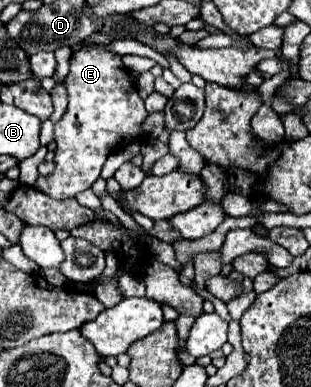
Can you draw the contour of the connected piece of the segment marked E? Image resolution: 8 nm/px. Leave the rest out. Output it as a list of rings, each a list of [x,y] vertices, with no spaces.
[[[102,46],[84,48],[72,54],[64,86],[68,90],[68,108],[54,124],[54,140],[58,144],[54,156],[56,168],[52,174],[38,176],[34,182],[36,190],[58,200],[74,198],[82,190],[92,188],[100,178],[106,158],[126,146],[128,140],[142,138],[142,122],[148,116],[144,100],[138,96],[122,58]]]

